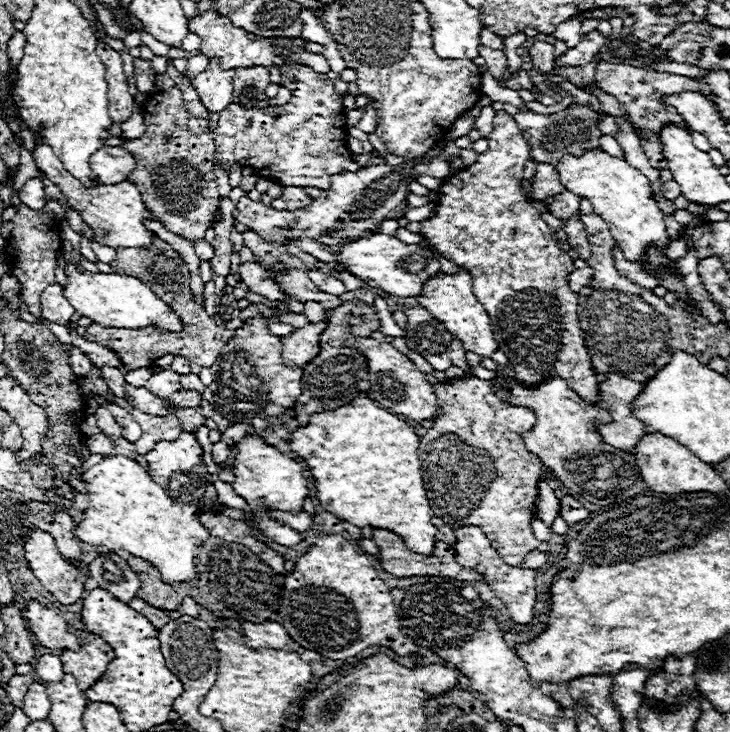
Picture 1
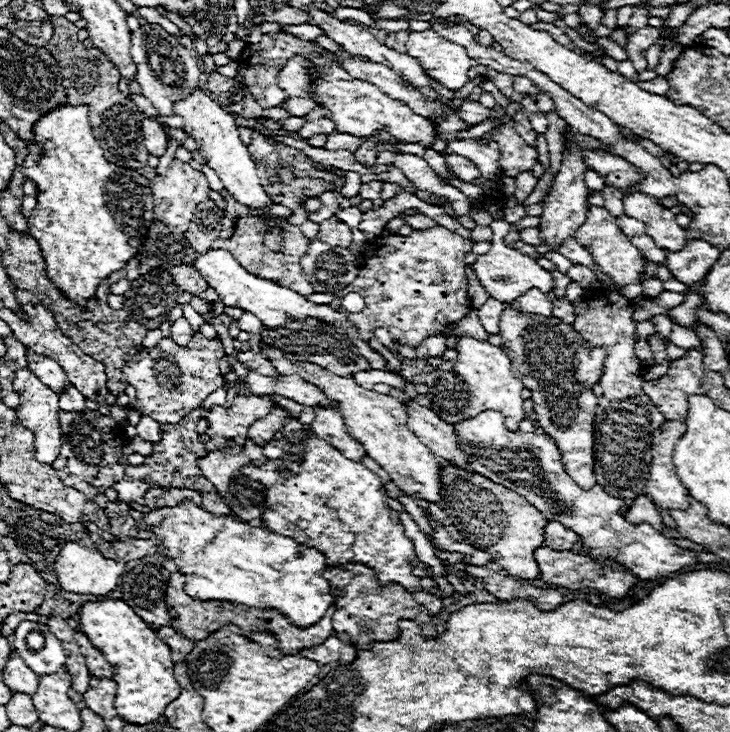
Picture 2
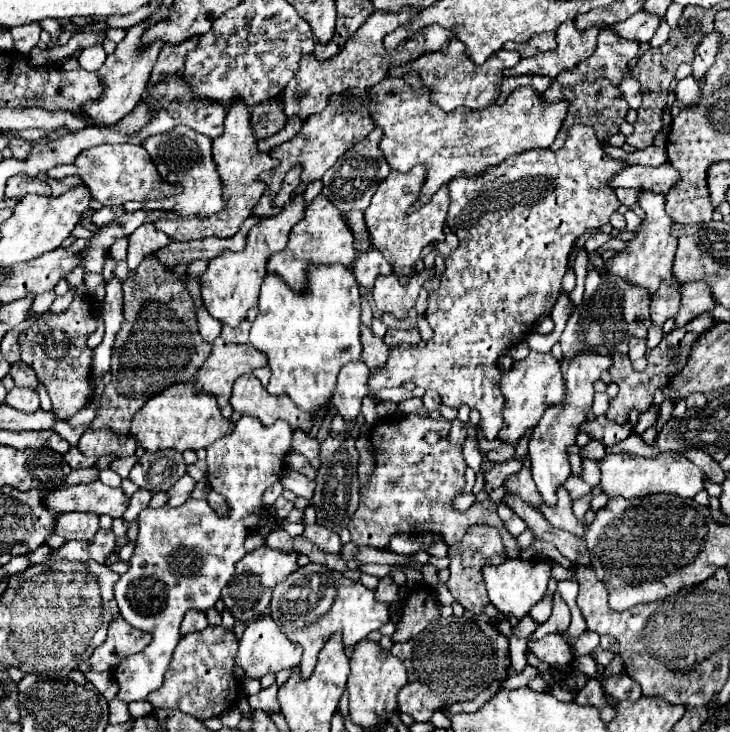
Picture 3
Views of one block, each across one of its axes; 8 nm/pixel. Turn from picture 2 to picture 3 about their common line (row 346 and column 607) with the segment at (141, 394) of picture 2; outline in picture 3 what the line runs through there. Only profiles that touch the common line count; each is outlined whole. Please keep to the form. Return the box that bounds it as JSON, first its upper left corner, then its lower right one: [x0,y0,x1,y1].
[368,124,626,440]

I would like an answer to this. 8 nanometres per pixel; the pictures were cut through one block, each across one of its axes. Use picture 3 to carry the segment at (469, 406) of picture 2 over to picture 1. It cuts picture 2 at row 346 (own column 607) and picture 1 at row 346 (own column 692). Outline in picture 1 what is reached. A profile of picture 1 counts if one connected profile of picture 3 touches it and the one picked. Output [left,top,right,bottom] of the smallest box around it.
[416,268,498,356]

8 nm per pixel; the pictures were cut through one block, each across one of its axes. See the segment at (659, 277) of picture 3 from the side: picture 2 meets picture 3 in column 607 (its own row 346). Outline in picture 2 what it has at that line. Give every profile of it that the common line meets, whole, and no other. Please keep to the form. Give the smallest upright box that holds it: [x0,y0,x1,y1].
[264,346,442,502]

